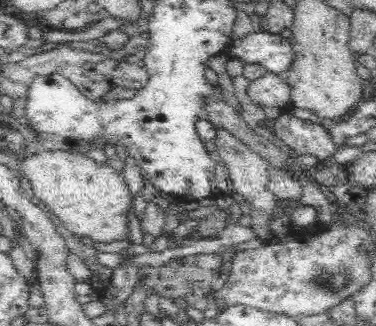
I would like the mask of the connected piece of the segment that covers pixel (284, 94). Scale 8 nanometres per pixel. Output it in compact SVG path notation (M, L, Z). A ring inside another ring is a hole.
M266 72L258 79L250 81L247 98L257 108L279 107L285 110L290 102L290 88L276 74Z

